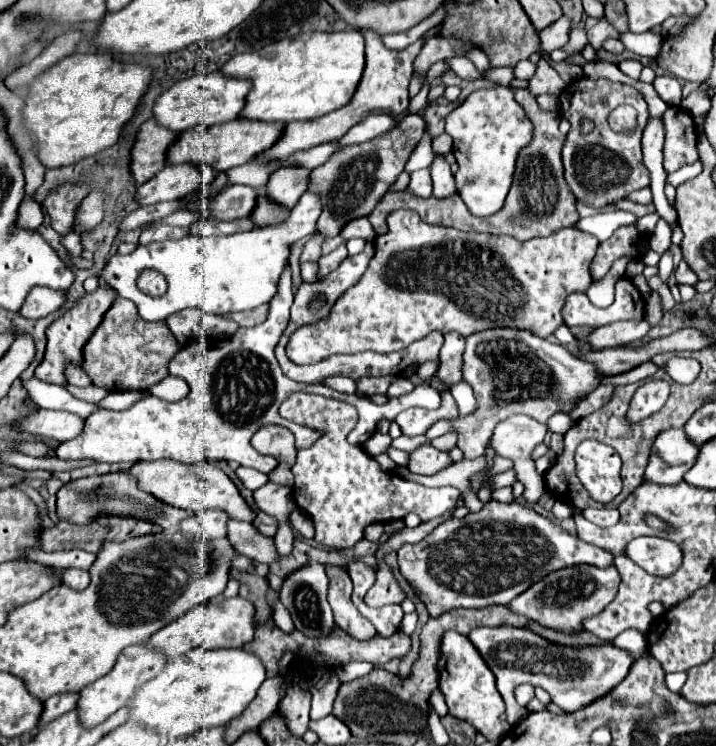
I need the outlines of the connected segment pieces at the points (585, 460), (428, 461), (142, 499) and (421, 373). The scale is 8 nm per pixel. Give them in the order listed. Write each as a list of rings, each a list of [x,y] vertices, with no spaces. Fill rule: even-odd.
[[[584,441],[576,449],[576,475],[598,503],[610,503],[622,491],[618,453],[598,441]]]
[[[424,443],[416,451],[412,451],[408,469],[412,473],[420,473],[420,475],[434,475],[434,473],[446,469],[448,465],[452,465],[452,459],[448,453],[438,451],[430,443]]]
[[[126,471],[68,481],[60,487],[56,497],[58,519],[66,517],[66,521],[74,521],[74,525],[84,525],[86,521],[90,521],[90,517],[96,517],[98,513],[122,513],[122,517],[142,517],[142,521],[154,521],[162,529],[178,529],[184,517],[194,515],[186,509],[174,509],[172,505],[166,505],[164,501],[150,497],[150,493],[142,493],[142,489],[134,485],[134,477],[130,477]]]
[[[427,361],[418,366],[415,371],[415,375],[420,377],[422,380],[426,380],[434,376],[438,370],[440,361]]]

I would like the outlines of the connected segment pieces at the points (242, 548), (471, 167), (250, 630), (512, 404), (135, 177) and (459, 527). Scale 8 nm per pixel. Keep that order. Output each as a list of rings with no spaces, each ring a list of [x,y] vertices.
[[[230,519],[226,527],[228,527],[226,537],[228,537],[230,545],[240,555],[246,555],[246,557],[250,557],[254,561],[260,561],[260,563],[266,563],[266,565],[276,561],[278,553],[276,553],[276,547],[274,547],[272,539],[258,533],[252,523],[242,523],[242,521]]]
[[[496,85],[470,93],[466,101],[446,117],[446,133],[454,139],[454,155],[458,161],[454,177],[462,201],[472,215],[488,217],[498,213],[512,185],[518,151],[532,139],[532,123],[516,103],[514,91]]]
[[[236,595],[218,605],[202,603],[190,609],[186,615],[178,617],[176,621],[154,633],[146,645],[150,645],[150,649],[158,649],[160,653],[166,653],[166,659],[174,659],[194,647],[230,649],[230,647],[242,647],[252,639],[254,639],[254,605]]]
[[[488,329],[470,335],[466,339],[462,379],[474,389],[478,401],[476,411],[458,419],[436,421],[426,431],[426,439],[432,441],[444,433],[456,433],[464,459],[480,457],[494,427],[510,415],[524,413],[540,423],[546,423],[546,419],[558,411],[570,413],[584,395],[600,385],[594,365],[574,357],[558,343],[550,343],[530,331],[518,329]]]
[[[148,119],[140,125],[136,141],[130,151],[130,179],[136,185],[152,179],[166,165],[166,149],[176,139],[176,133],[170,133],[164,127],[158,127],[154,119]]]
[[[498,501],[464,519],[446,519],[420,543],[406,543],[398,549],[400,573],[422,593],[422,601],[434,617],[456,607],[504,605],[552,571],[574,565],[610,567],[613,559],[608,551],[568,535],[534,509]]]

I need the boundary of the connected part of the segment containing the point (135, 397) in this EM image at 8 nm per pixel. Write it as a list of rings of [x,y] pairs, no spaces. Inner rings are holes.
[[[118,391],[118,393],[110,393],[106,399],[102,399],[98,405],[104,409],[114,409],[114,411],[124,411],[130,409],[134,403],[138,403],[140,399],[148,397],[148,391]]]

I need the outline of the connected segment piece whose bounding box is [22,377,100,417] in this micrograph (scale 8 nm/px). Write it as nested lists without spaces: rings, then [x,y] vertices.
[[[36,377],[22,381],[22,385],[26,387],[30,399],[32,399],[38,407],[42,407],[42,409],[72,411],[72,413],[78,413],[80,417],[90,417],[90,413],[100,411],[98,405],[86,403],[86,401],[80,401],[80,399],[72,397],[72,395],[66,391],[66,387],[52,385],[52,383],[44,383],[44,381],[36,379]]]

